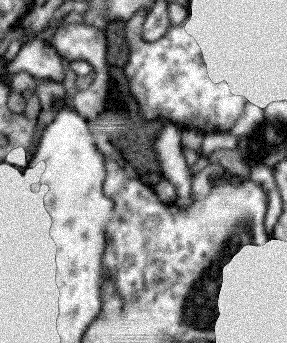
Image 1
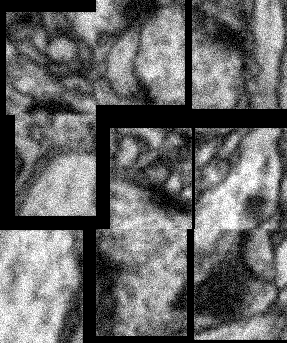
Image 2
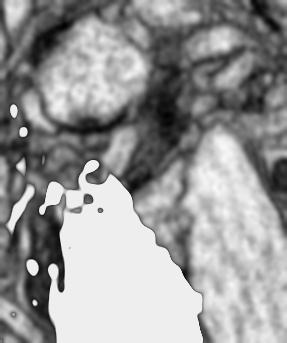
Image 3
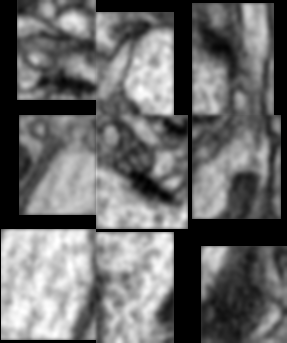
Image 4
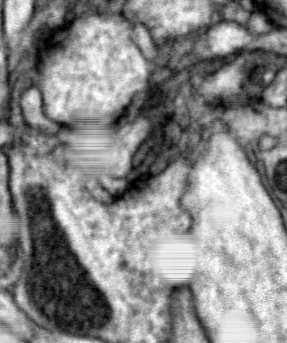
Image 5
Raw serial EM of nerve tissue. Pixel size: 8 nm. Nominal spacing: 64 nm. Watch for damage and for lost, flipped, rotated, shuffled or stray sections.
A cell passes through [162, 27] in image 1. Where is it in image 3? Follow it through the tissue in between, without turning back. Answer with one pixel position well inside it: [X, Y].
[140, 34]

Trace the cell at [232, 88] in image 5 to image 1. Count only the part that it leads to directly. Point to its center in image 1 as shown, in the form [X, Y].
[37, 59]

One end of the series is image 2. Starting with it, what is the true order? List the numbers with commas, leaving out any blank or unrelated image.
2, 4, 5, 3, 1

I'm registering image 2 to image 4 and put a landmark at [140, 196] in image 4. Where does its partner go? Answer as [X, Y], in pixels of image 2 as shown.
[157, 208]

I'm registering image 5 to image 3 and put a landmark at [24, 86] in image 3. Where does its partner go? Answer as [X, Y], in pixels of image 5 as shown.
[24, 86]

